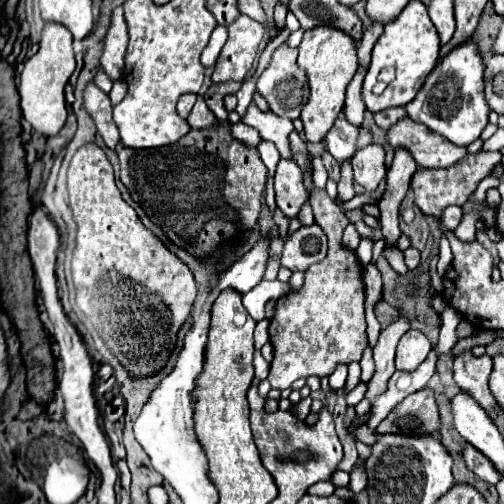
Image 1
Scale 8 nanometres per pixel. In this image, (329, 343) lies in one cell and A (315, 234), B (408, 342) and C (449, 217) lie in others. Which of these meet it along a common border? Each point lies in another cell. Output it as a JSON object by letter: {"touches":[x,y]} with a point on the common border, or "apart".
{"A":{"touches":[327,245]},"B":"apart","C":"apart"}

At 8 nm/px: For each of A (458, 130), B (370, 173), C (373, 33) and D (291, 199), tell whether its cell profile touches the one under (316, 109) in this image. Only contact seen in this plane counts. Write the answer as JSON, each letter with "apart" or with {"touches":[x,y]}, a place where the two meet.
{"A":"apart","B":"apart","C":{"touches":[357,55]},"D":"apart"}

